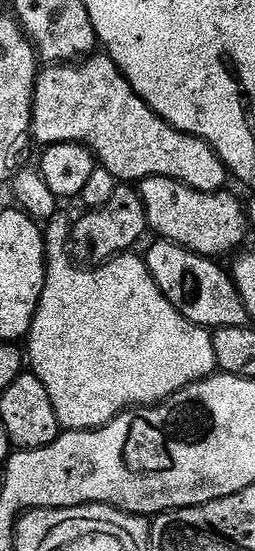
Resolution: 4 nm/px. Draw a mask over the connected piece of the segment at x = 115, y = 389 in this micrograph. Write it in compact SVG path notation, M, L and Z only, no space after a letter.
M53 216L49 220L49 225L44 225L43 231L47 266L46 280L42 297L39 298L37 313L34 314L33 324L27 335L27 343L29 342L27 364L33 375L39 378L39 382L43 382L43 386L47 386L47 394L51 394L51 406L55 406L57 421L60 422L62 429L92 430L101 428L104 424L111 423L123 411L138 406L159 404L171 394L183 390L188 384L204 380L206 376L214 375L218 371L210 329L192 324L187 318L183 318L183 314L179 314L179 310L175 310L175 306L171 306L171 302L167 302L165 295L155 286L155 278L151 278L144 259L140 255L122 254L96 266L78 266L71 255L71 220L65 216Z

